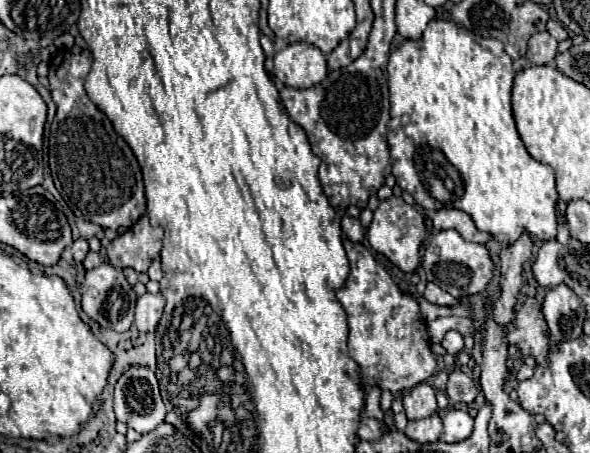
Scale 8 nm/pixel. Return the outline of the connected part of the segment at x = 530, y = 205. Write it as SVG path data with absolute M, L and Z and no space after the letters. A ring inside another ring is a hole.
M433 19L419 41L403 41L401 49L391 53L387 71L393 177L403 191L411 193L419 207L425 211L449 207L463 209L471 215L479 231L491 233L503 245L515 243L523 233L529 233L533 243L557 237L559 225L567 219L557 215L559 195L555 187L555 171L527 153L515 129L511 113L513 69L511 57L503 51L501 41L477 37L451 21Z

